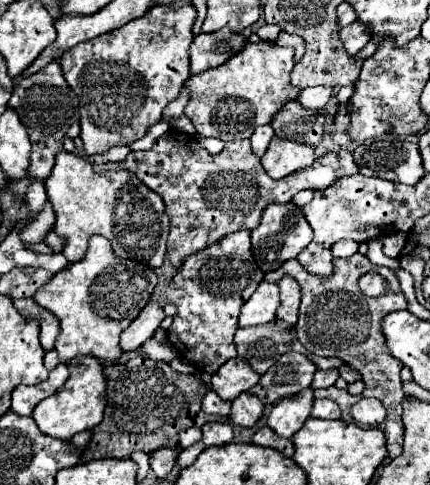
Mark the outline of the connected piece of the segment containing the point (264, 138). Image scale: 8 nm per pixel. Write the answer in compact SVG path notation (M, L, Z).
M261 125L261 127L257 127L257 129L253 131L253 135L251 135L253 153L261 157L261 155L267 151L267 147L269 147L271 137L273 137L273 127L271 127L271 125Z

